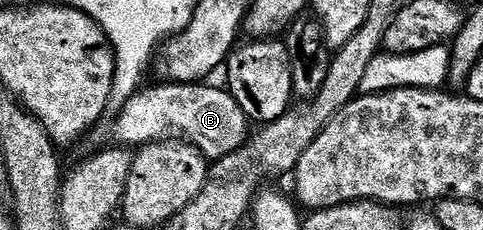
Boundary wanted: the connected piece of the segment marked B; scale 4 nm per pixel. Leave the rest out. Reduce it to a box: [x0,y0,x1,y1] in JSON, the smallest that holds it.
[113,81,251,161]

